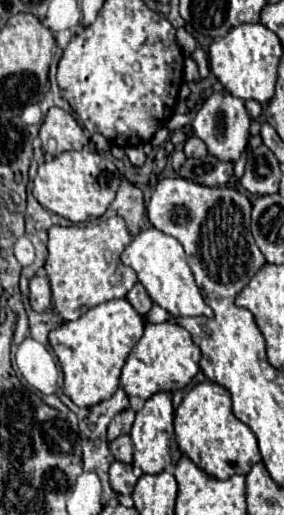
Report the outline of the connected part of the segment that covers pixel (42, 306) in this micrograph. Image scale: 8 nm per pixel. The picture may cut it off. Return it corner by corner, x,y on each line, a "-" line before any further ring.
39,271
31,281
29,281
29,301
33,311
43,313
51,307
51,287
49,287
49,279
43,271

